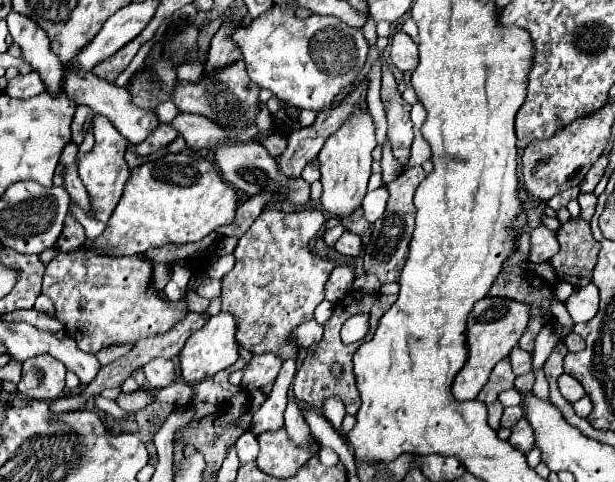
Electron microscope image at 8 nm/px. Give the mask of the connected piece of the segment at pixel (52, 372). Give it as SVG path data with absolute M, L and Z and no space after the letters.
M35 356L23 362L23 376L17 384L21 396L29 400L55 400L65 388L65 366L53 356Z

